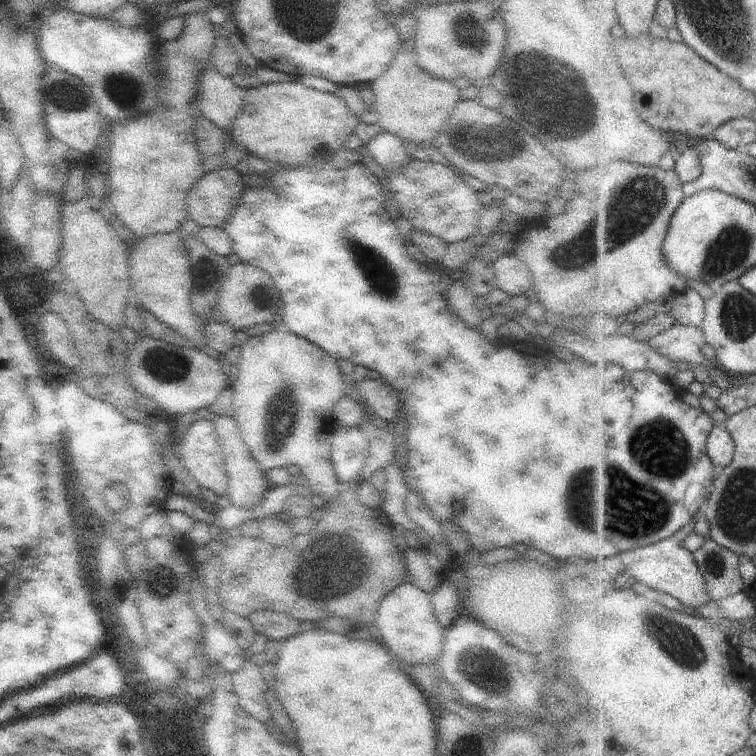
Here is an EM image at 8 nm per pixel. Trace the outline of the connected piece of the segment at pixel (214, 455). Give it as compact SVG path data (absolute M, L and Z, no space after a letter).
M197 420L190 426L178 457L191 479L201 487L213 490L218 496L229 492L223 448L211 420Z

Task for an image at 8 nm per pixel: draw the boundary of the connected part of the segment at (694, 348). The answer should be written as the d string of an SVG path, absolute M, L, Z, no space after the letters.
M678 324L670 330L666 330L659 336L654 336L646 341L658 354L673 359L674 361L686 361L693 366L713 364L704 354L706 336L701 328L694 328L684 324Z

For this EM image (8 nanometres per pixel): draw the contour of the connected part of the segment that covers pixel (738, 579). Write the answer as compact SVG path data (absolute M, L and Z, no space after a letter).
M707 540L695 553L698 565L708 582L713 601L728 600L748 588L742 576L741 556L712 540Z

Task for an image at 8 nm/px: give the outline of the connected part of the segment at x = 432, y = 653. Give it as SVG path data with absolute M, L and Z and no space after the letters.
M407 580L388 592L377 611L375 626L380 629L379 641L392 654L408 664L428 664L437 667L442 656L446 630L440 626L432 608L433 594L429 594Z

